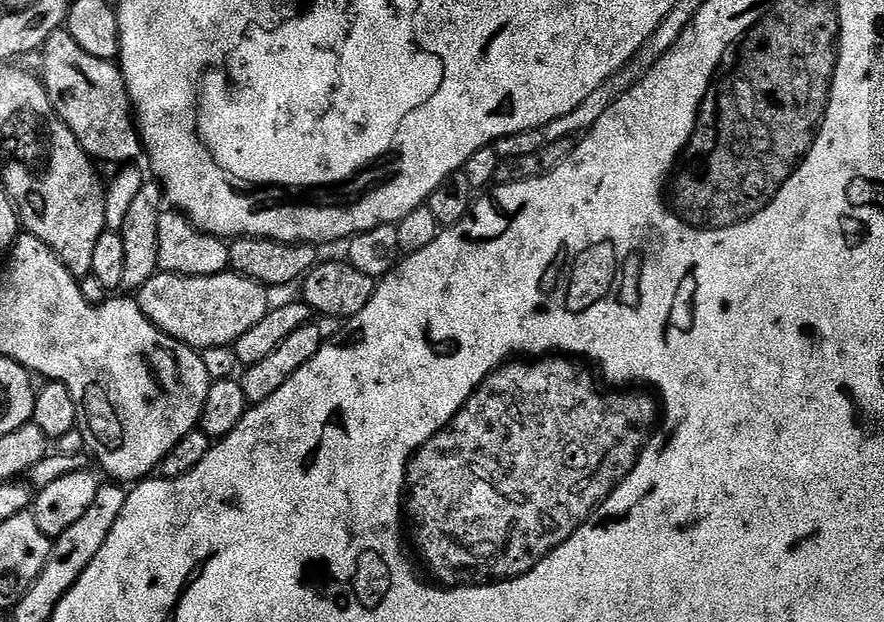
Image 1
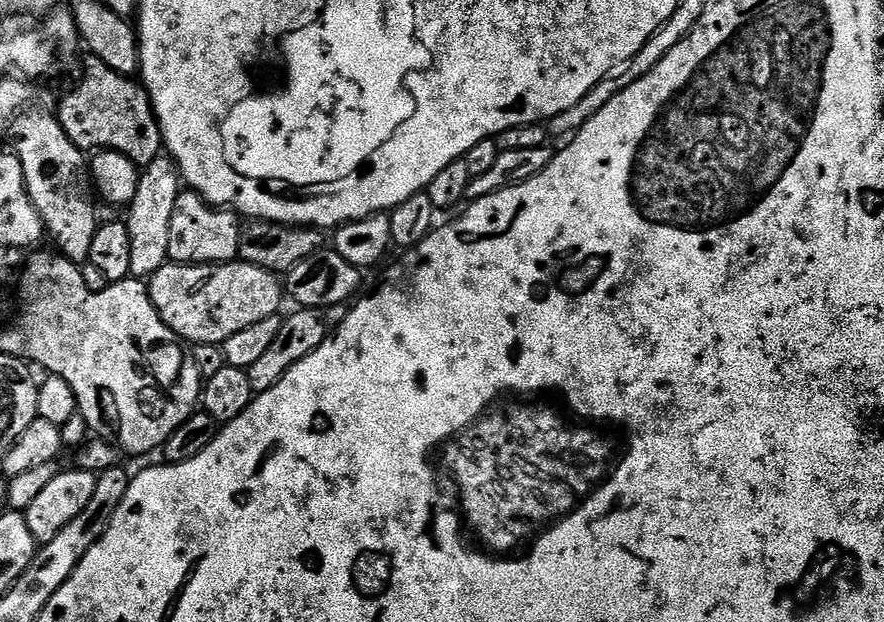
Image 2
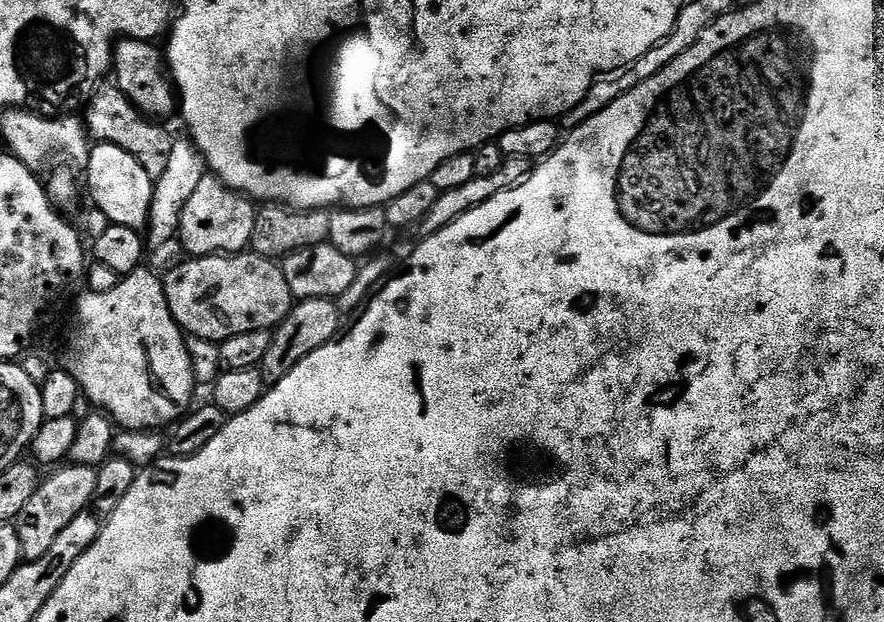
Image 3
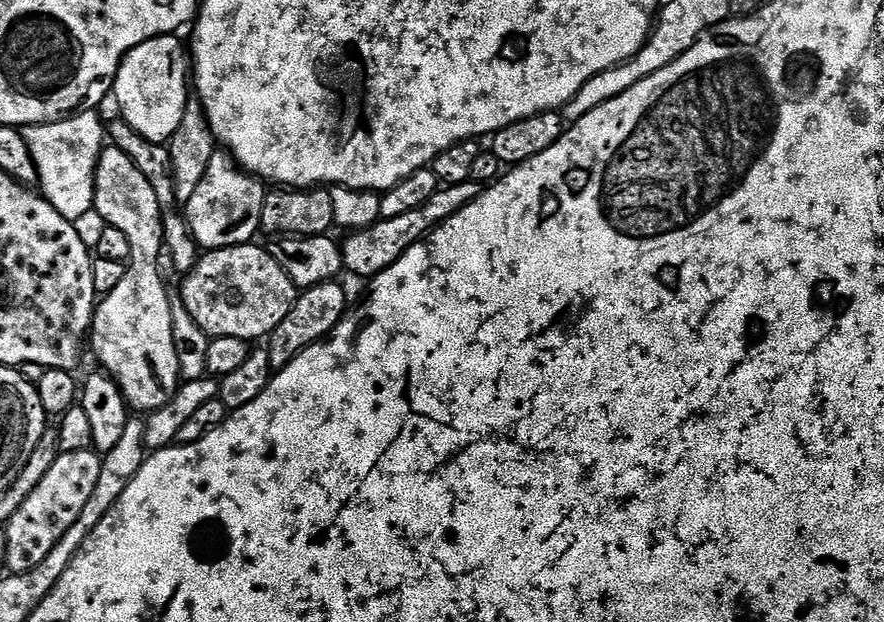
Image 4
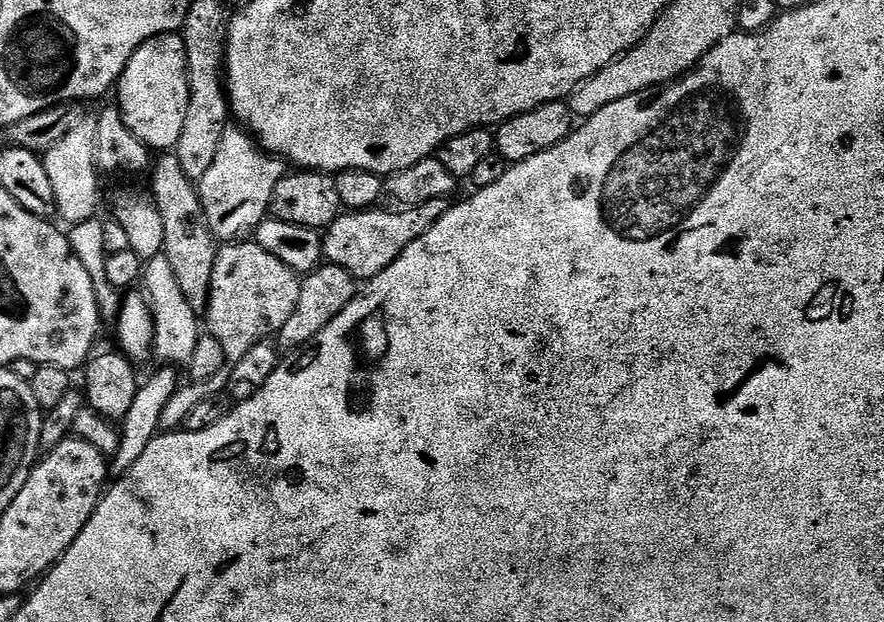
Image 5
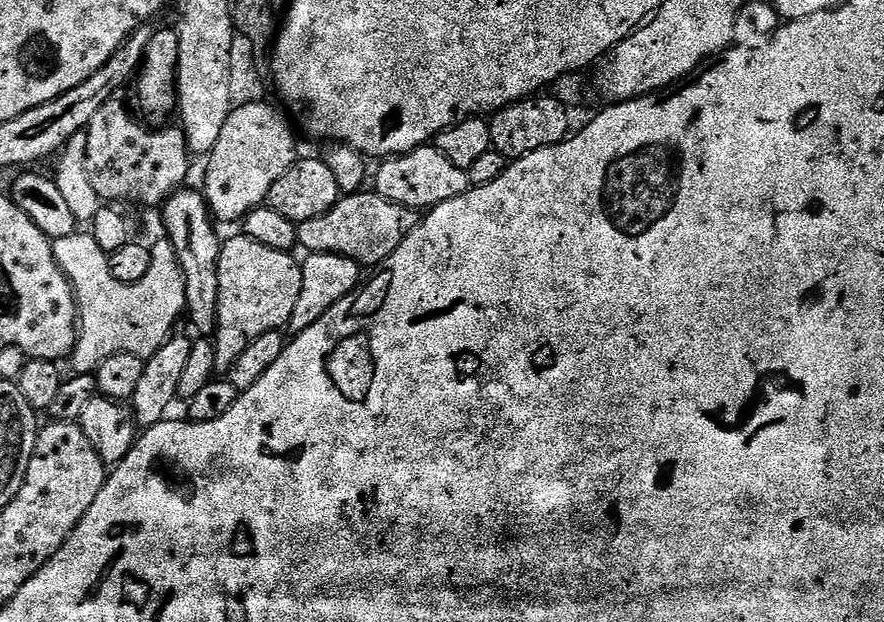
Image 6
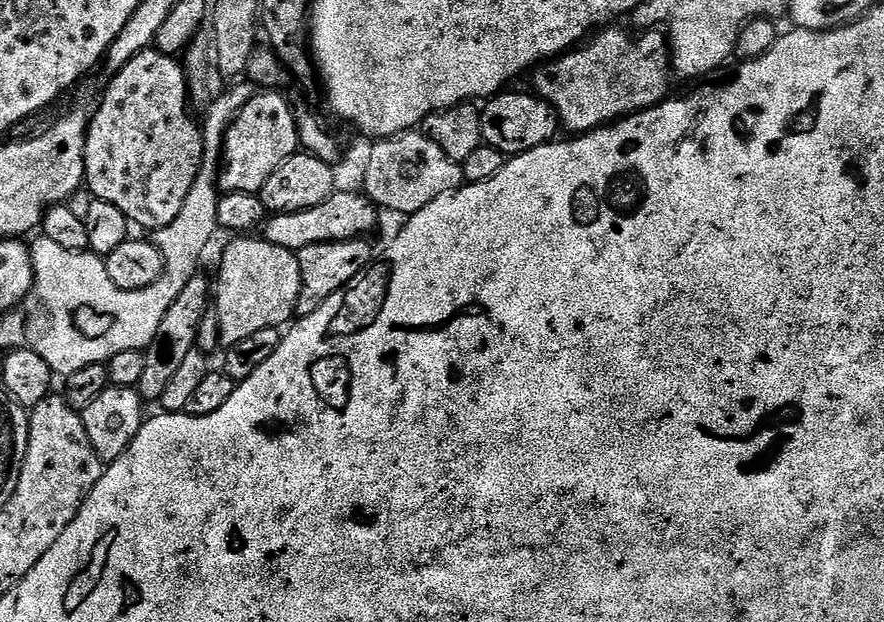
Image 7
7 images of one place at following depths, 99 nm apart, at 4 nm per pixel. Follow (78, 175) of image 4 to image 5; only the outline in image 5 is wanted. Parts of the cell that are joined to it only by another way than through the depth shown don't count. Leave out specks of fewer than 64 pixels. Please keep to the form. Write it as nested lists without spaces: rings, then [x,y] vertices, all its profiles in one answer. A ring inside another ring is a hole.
[[[93,119],[75,123],[68,133],[43,155],[46,174],[54,189],[57,215],[75,226],[95,217],[100,188],[95,165],[96,123]]]

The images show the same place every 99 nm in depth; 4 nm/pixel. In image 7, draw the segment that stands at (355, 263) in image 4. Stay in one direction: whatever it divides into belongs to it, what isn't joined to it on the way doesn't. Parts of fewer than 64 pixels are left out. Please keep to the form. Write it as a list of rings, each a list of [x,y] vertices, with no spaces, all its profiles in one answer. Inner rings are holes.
[[[337,190],[330,198],[326,198],[326,202],[322,202],[322,206],[310,206],[310,210],[269,215],[263,225],[262,236],[274,246],[282,246],[297,253],[306,246],[318,246],[318,242],[342,242],[367,237],[369,235],[367,232],[372,232],[376,228],[376,215],[378,215],[376,205],[363,191]]]

